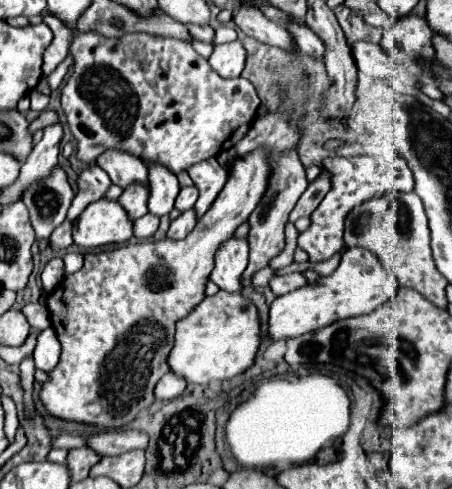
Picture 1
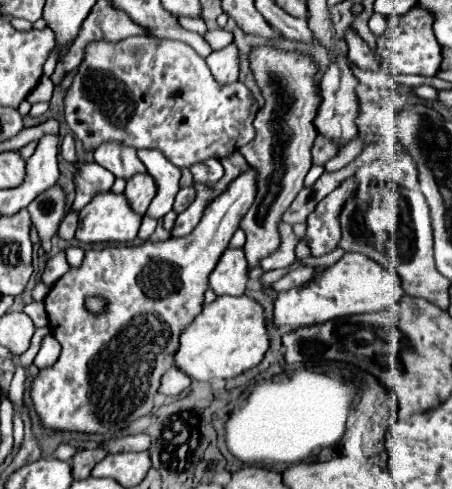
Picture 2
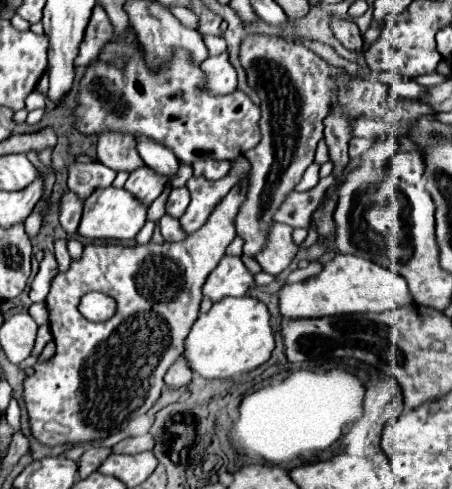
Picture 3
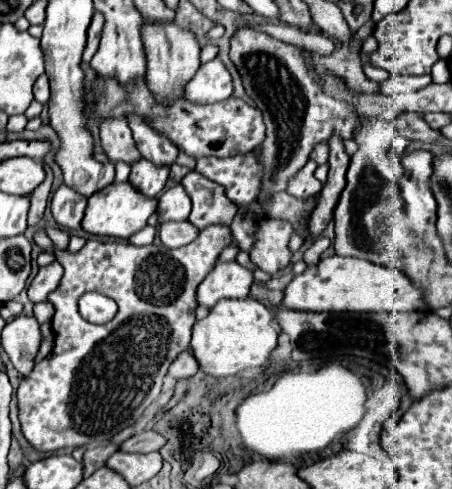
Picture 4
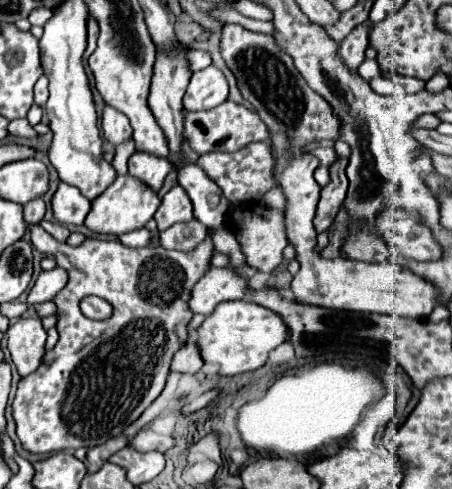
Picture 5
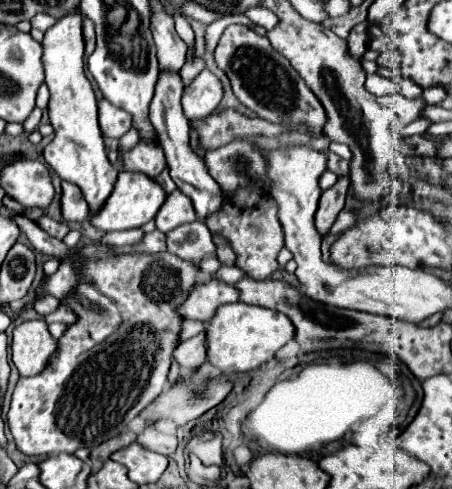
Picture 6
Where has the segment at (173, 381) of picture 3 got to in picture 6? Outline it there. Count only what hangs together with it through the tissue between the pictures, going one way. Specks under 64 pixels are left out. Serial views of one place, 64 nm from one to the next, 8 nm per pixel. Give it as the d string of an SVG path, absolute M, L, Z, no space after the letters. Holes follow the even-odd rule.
M206 332L182 342L174 350L174 360L180 364L182 370L200 368L206 362Z

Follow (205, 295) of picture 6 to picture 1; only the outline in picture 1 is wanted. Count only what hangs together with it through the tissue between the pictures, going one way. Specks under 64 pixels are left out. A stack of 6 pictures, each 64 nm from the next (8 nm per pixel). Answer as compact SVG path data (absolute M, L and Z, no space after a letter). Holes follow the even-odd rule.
M228 240L216 252L216 266L210 274L210 280L226 292L240 292L242 286L242 274L248 264L248 242L246 240Z

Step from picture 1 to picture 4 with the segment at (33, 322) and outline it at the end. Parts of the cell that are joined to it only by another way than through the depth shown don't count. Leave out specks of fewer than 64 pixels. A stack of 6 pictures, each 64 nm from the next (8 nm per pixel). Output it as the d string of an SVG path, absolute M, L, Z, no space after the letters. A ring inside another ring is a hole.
M40 302L40 304L34 304L34 318L44 324L48 320L52 320L54 316L54 306L50 302Z

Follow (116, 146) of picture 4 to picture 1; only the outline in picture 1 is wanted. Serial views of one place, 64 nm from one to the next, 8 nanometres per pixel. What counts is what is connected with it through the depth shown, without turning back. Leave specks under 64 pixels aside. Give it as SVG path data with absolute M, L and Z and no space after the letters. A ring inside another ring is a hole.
M106 150L96 158L96 164L104 168L110 174L112 182L122 188L132 182L146 182L148 178L146 164L138 156L132 156L124 150Z

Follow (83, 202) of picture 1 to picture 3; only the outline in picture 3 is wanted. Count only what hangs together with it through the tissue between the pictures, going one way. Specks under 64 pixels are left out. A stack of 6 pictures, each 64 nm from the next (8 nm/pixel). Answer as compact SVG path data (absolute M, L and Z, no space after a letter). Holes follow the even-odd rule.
M78 164L68 166L68 188L86 200L96 188L106 188L116 178L116 172L104 164Z

